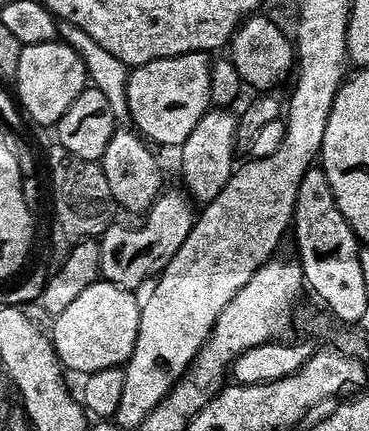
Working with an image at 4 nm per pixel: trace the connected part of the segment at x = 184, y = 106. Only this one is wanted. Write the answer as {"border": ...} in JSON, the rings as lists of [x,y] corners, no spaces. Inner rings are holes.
{"border":[[[175,53],[172,57],[161,57],[143,65],[133,66],[126,79],[126,102],[130,112],[129,120],[134,121],[133,128],[147,142],[153,143],[155,146],[174,145],[174,147],[180,147],[184,143],[184,139],[188,139],[190,129],[196,127],[196,123],[200,123],[200,119],[211,104],[211,64],[211,58],[205,53]]]}

